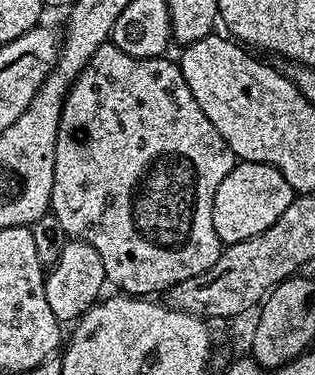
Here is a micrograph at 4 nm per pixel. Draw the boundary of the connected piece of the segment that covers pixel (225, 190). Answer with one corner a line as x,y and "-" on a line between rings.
248,160
236,163
235,169
217,186
217,194
213,198
213,230
217,230
217,238
224,245
236,244
245,238
253,238
261,234
261,230
269,230
297,193
291,189
289,182
273,166
258,164

